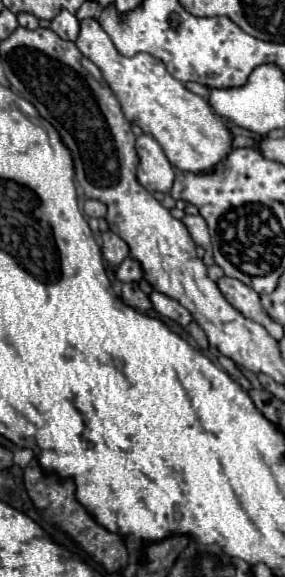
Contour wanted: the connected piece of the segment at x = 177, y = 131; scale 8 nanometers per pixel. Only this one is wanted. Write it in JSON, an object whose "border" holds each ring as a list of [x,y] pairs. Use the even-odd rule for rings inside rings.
{"border":[[[96,20],[80,22],[76,46],[102,70],[102,76],[122,104],[126,120],[136,122],[146,134],[152,134],[162,146],[170,164],[178,170],[212,174],[216,172],[216,166],[234,150],[234,134],[230,132],[228,120],[218,116],[206,98],[190,92],[184,82],[176,80],[166,70],[162,60],[148,54],[136,54],[132,58],[122,56]]]}

